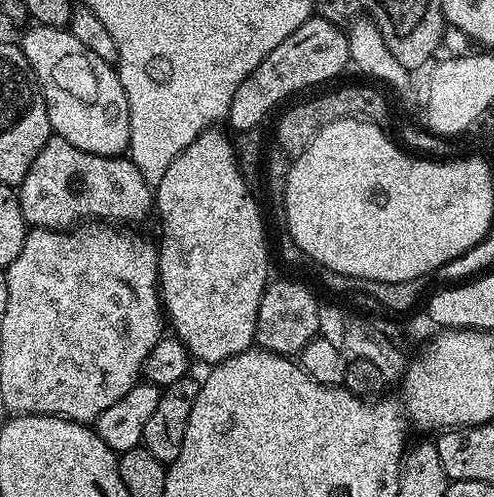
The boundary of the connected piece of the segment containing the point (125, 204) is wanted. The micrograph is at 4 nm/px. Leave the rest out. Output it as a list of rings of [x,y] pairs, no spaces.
[[[51,136],[40,148],[28,176],[16,190],[27,227],[40,230],[68,230],[87,220],[103,224],[134,224],[151,217],[156,194],[151,183],[126,156],[100,156]]]

